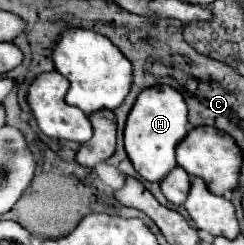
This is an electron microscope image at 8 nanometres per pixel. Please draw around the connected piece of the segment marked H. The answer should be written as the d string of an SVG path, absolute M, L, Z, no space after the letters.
M158 84L138 94L124 128L124 146L136 172L148 182L160 182L176 166L176 146L188 134L188 108L178 90Z

